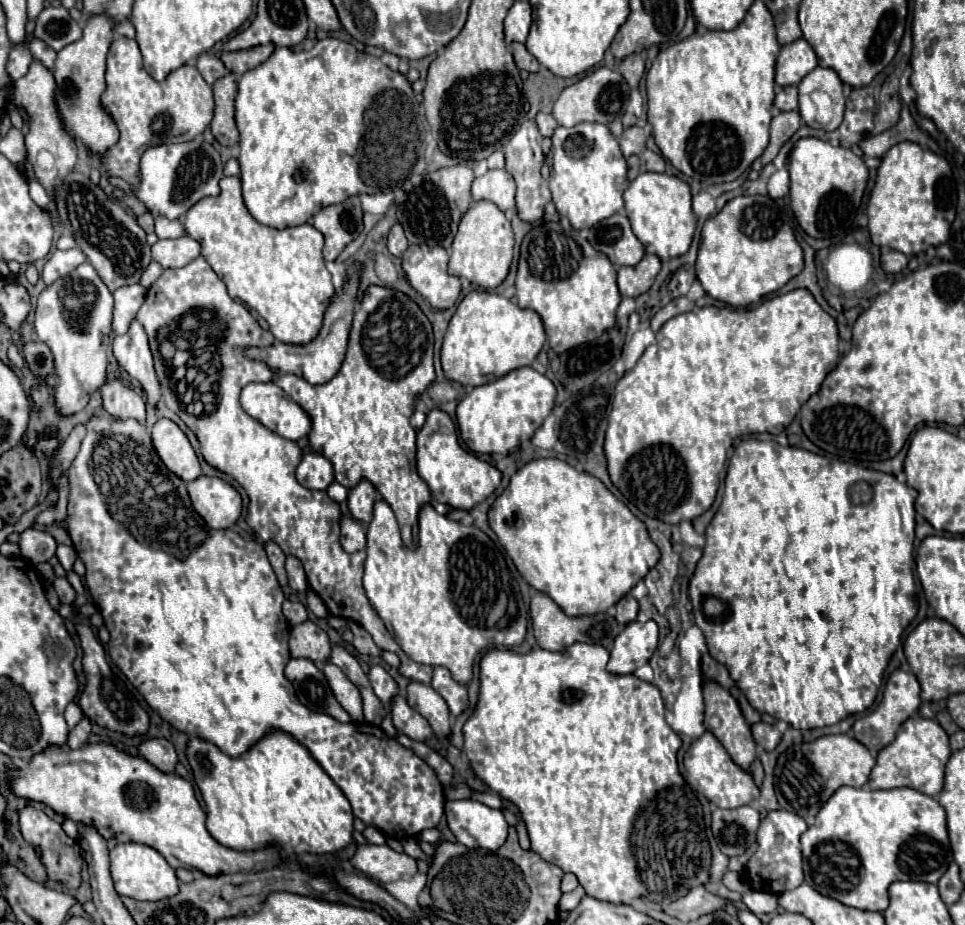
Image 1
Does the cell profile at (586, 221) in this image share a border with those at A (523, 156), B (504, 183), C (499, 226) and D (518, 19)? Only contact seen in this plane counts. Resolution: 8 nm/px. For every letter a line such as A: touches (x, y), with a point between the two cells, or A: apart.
A: touches (549, 188)
B: apart
C: apart
D: apart

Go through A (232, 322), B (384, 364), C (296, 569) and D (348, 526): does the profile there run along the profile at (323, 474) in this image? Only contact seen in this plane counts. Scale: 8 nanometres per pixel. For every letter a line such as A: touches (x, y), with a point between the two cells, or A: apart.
A: touches (300, 482)
B: touches (329, 460)
C: apart
D: apart

